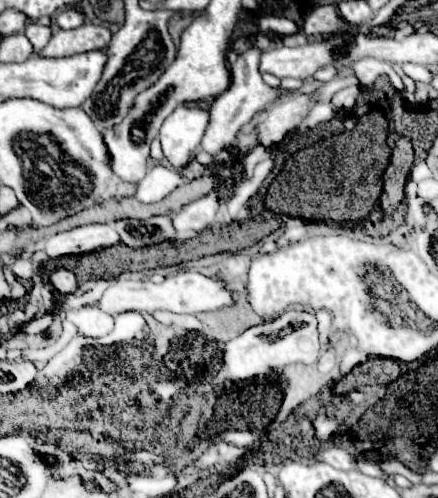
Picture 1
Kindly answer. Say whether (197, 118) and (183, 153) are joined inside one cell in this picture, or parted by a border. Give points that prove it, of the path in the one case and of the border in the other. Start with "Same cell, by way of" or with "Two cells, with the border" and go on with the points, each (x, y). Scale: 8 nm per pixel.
Same cell, by way of (192, 136)

